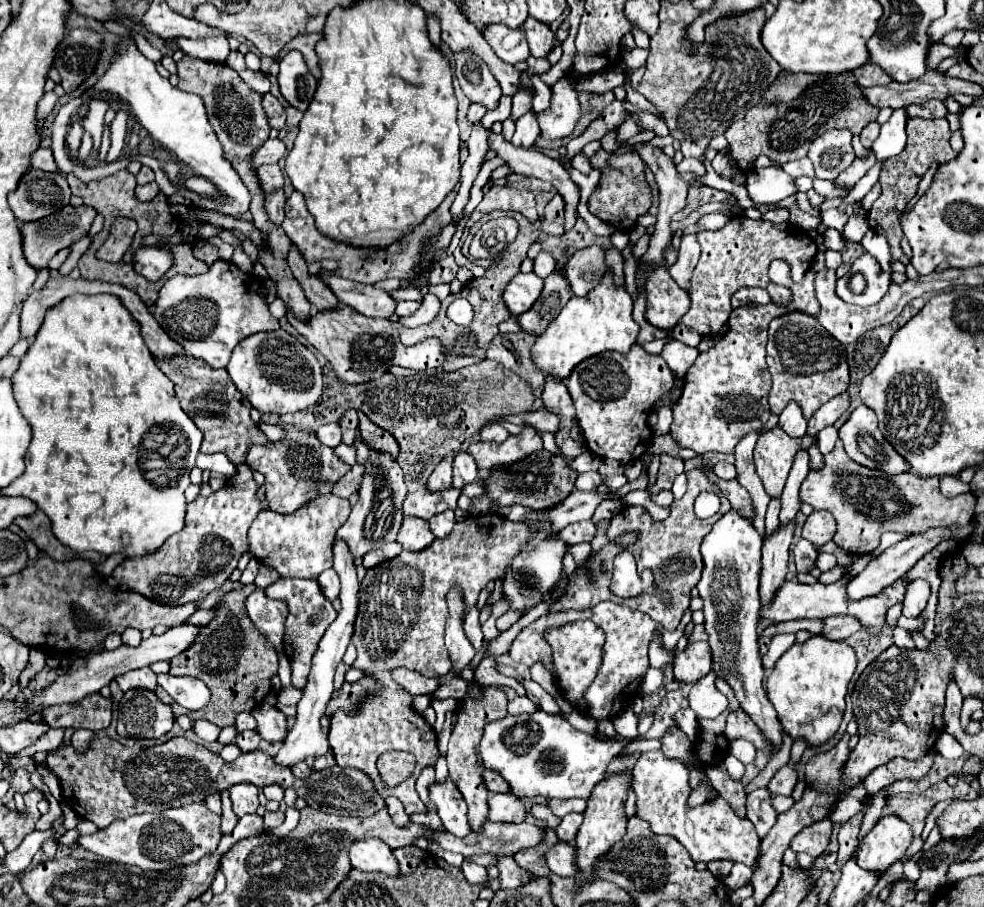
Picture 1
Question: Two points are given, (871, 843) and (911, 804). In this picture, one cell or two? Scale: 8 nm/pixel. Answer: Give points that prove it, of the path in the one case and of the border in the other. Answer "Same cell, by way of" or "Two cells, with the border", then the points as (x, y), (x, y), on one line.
Two cells, with the border (880, 818), (894, 815), (896, 818), (902, 819), (905, 823), (908, 823), (908, 826), (911, 826), (914, 838)

